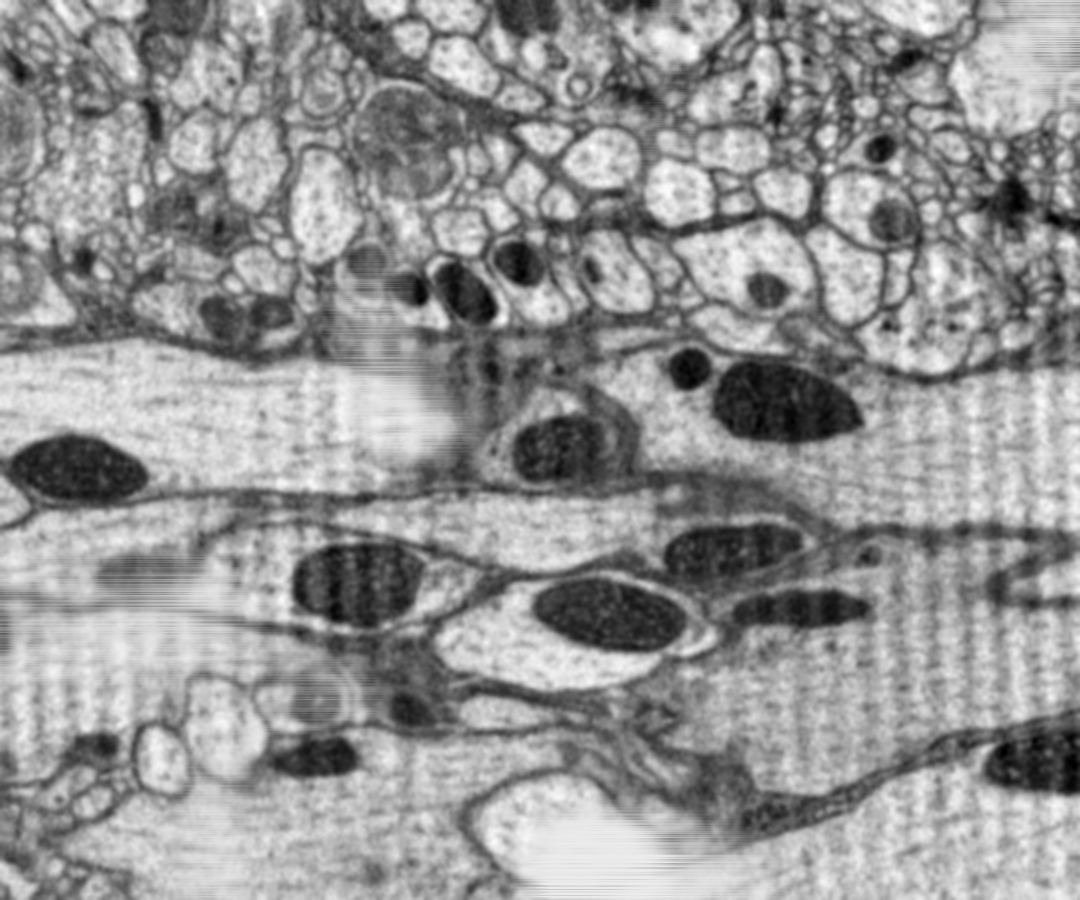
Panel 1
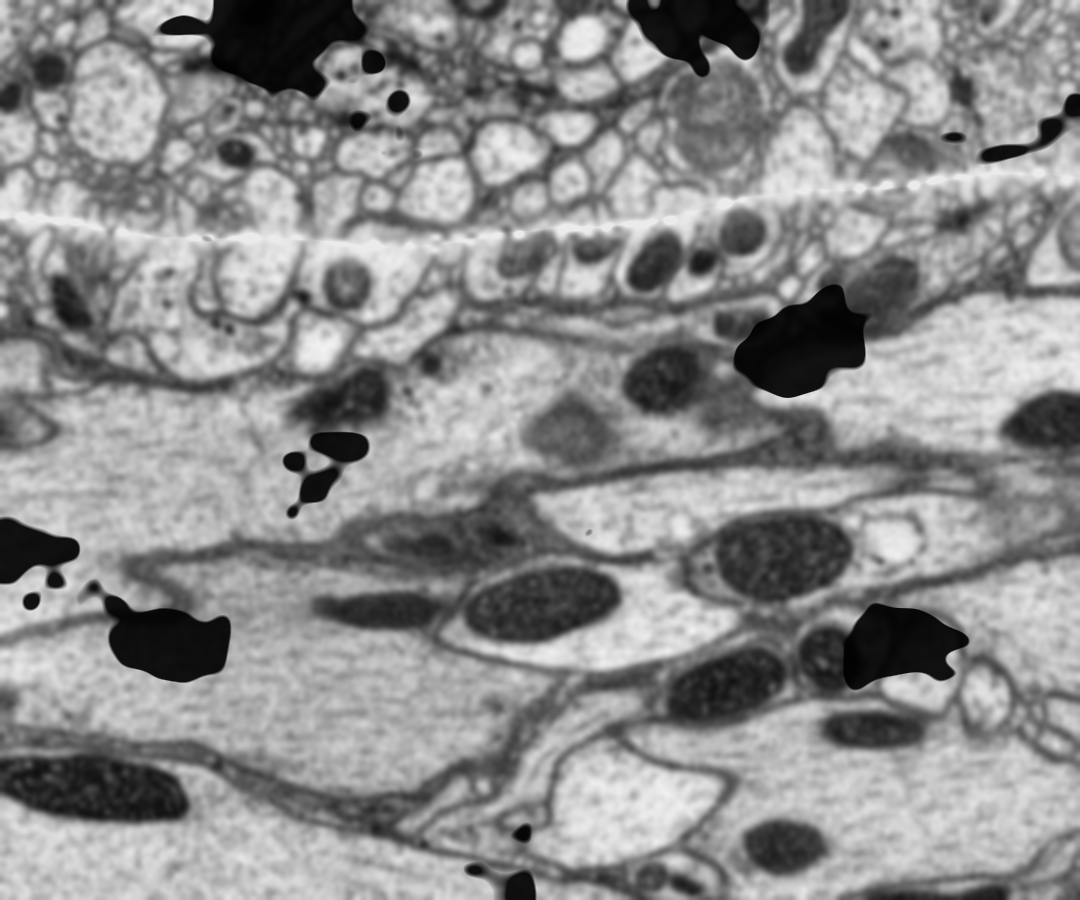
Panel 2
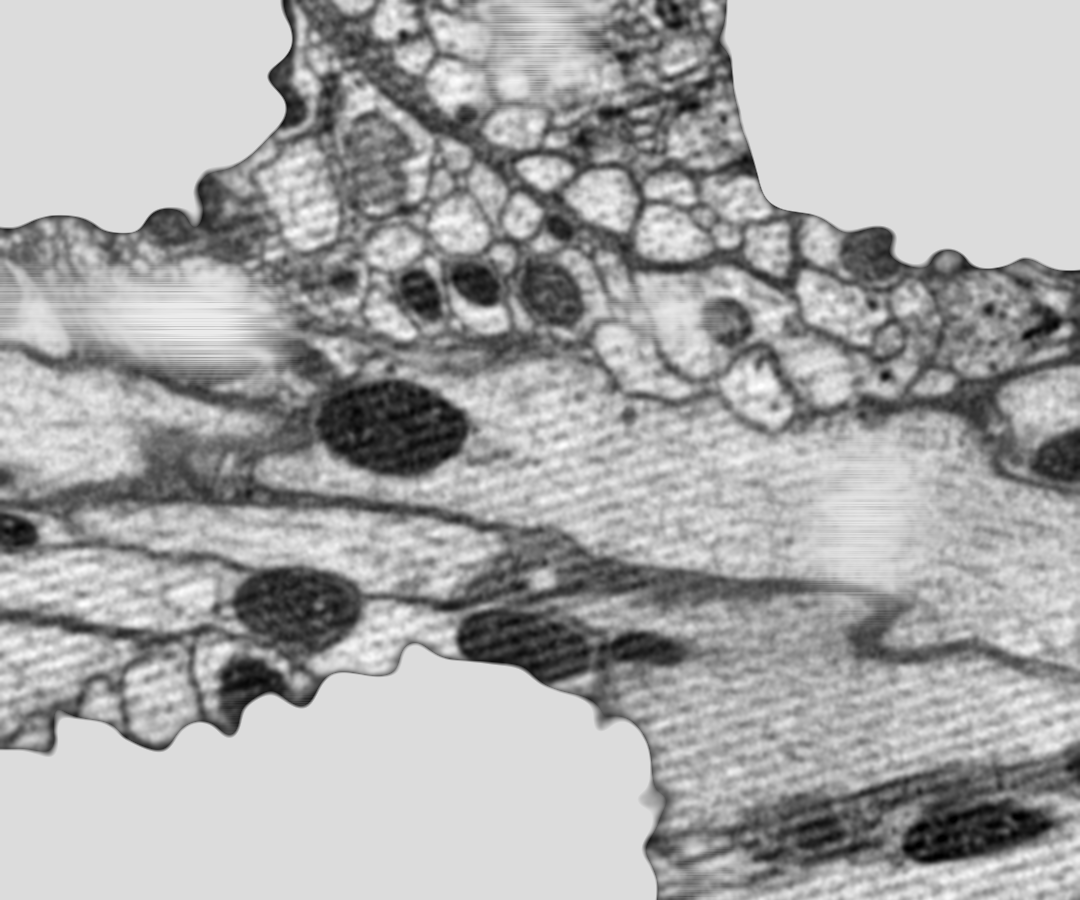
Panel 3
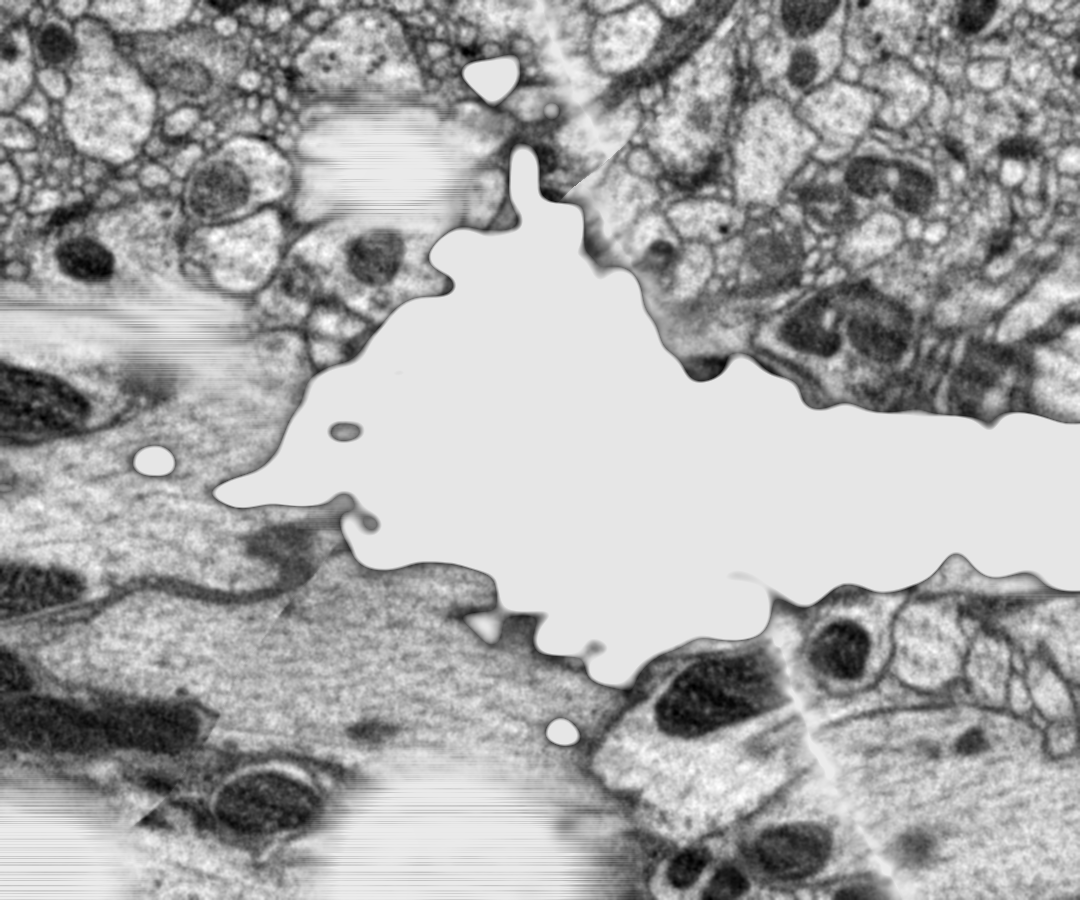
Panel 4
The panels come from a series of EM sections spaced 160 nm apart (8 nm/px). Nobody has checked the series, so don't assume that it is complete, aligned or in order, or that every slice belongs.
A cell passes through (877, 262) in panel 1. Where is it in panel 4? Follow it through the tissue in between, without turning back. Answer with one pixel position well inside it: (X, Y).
(240, 257)

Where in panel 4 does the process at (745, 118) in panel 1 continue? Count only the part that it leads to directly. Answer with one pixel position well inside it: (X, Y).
(365, 53)

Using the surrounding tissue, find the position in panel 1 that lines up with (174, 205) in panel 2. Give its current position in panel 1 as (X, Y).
(953, 192)

